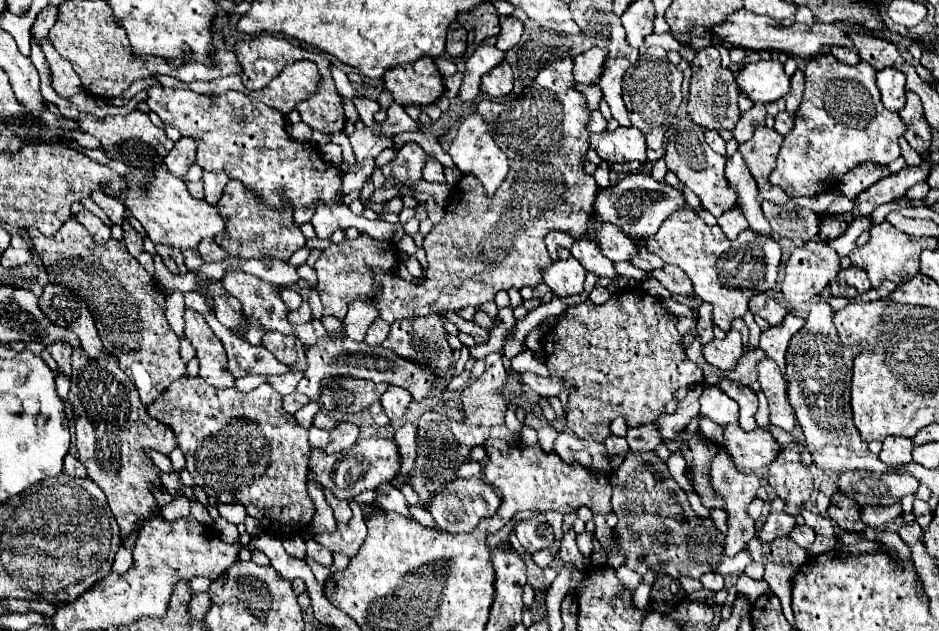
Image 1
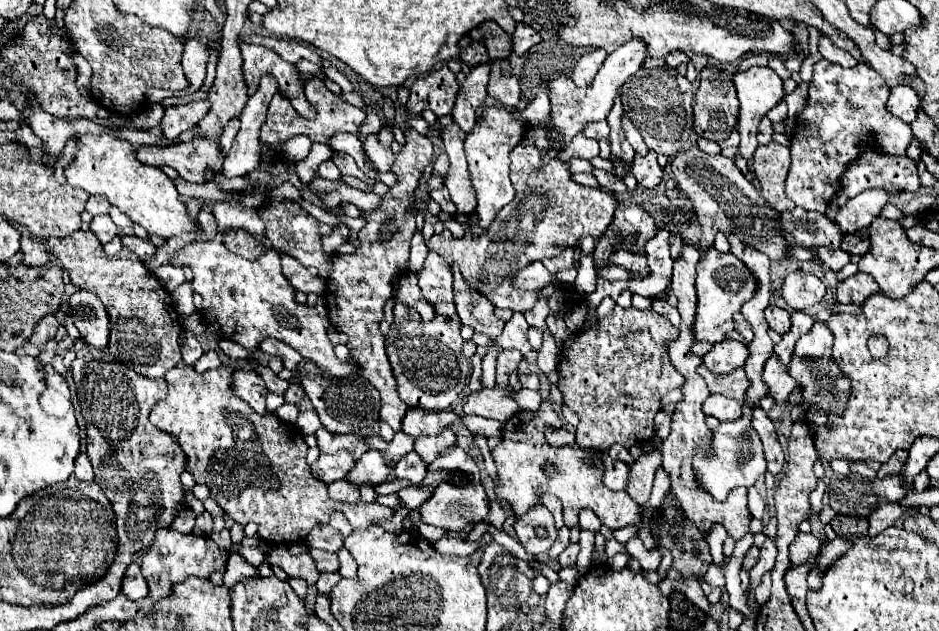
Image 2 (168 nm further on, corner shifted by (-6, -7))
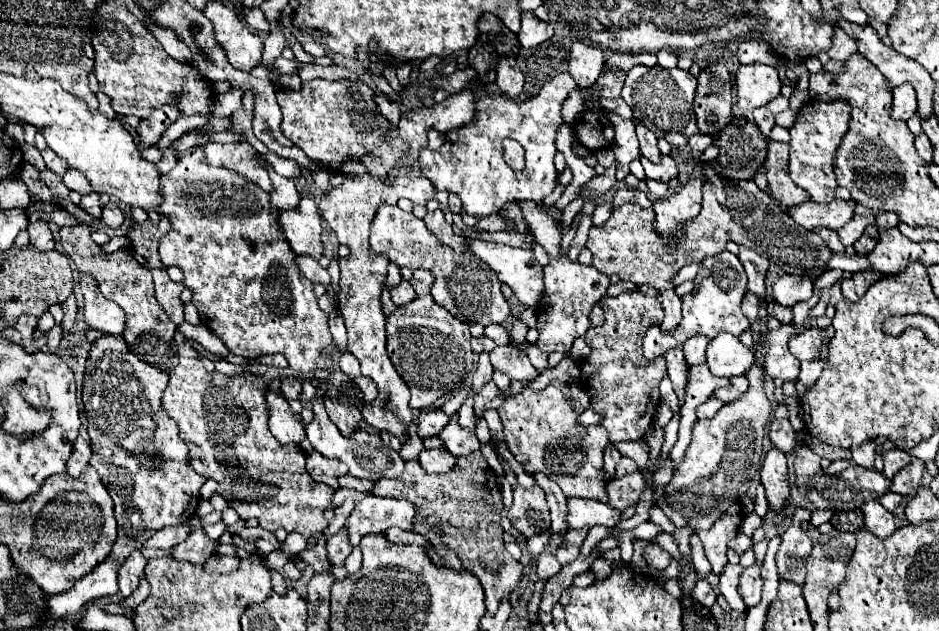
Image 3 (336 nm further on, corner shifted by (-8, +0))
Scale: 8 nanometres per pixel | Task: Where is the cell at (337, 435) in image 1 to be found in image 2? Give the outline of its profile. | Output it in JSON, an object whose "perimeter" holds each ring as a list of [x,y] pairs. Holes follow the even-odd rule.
{"perimeter":[[[341,450],[337,454],[331,454],[331,456],[325,456],[321,454],[317,458],[317,462],[311,466],[311,472],[315,478],[331,484],[335,480],[341,480],[345,478],[345,474],[353,468],[353,454],[349,450]]]}

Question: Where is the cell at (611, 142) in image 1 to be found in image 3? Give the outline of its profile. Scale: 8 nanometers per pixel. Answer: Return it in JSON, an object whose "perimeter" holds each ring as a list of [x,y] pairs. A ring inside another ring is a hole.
{"perimeter":[[[661,155],[661,161],[659,161],[659,163],[651,163],[651,161],[647,161],[647,159],[641,157],[641,163],[643,163],[645,175],[647,175],[649,179],[657,179],[657,181],[667,183],[667,181],[671,181],[673,177],[679,175],[677,163],[675,163],[669,155]]]}

